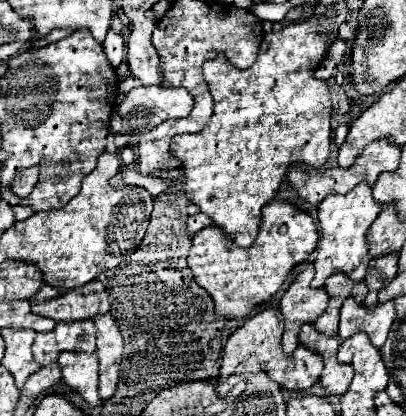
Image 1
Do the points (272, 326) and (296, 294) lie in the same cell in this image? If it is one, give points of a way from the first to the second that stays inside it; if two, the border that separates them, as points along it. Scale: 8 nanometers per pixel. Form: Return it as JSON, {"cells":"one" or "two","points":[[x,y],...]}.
{"cells":"two","points":[[279,308],[283,316],[283,351],[285,352],[285,355],[291,355],[291,353],[294,353],[299,345]]}

